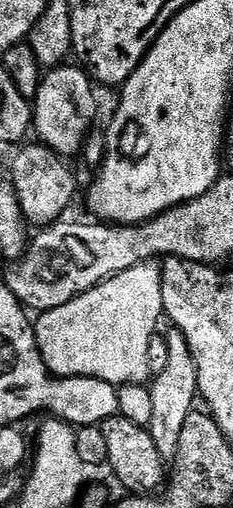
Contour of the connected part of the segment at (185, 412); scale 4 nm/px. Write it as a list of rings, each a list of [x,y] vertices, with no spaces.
[[[174,329],[171,332],[165,336],[169,348],[168,365],[162,373],[153,376],[148,387],[152,397],[152,421],[149,426],[152,441],[156,441],[156,449],[160,449],[160,453],[167,457],[173,457],[180,449],[180,433],[184,430],[184,421],[188,421],[200,399],[198,369],[190,345],[181,331]]]

